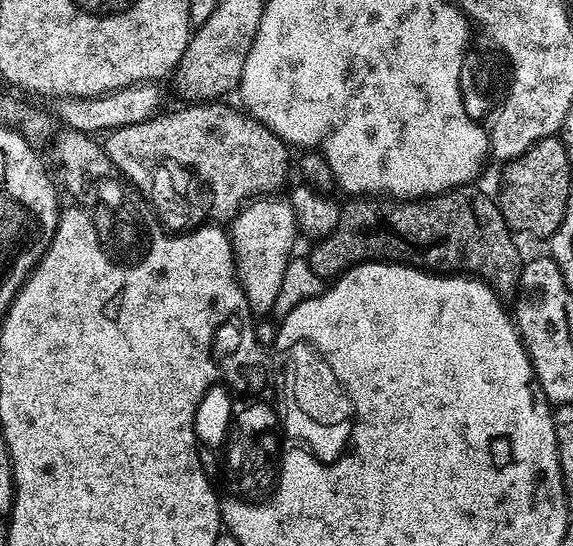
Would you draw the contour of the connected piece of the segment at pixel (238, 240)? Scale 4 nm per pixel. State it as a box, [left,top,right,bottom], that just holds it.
[229,197,300,317]

